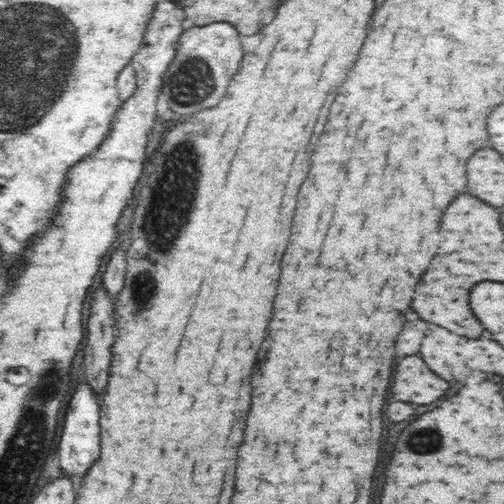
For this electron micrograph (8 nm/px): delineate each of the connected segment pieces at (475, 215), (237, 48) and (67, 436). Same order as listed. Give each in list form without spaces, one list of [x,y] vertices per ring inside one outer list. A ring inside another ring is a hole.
[[[462,194],[458,196],[448,208],[446,208],[446,214],[442,216],[442,228],[444,230],[468,230],[468,226],[486,226],[490,224],[490,228],[498,226],[498,210],[484,204],[482,200],[474,198],[474,196],[468,196],[468,194]],[[458,214],[464,214],[464,222],[458,224],[456,216]]]
[[[212,22],[210,26],[194,26],[180,34],[178,52],[168,66],[168,74],[164,78],[162,94],[168,102],[168,108],[176,113],[176,117],[193,115],[204,108],[216,106],[230,86],[234,74],[242,68],[242,42],[238,30],[229,22]]]
[[[78,384],[76,392],[68,402],[60,442],[56,443],[60,468],[65,476],[84,476],[90,470],[90,466],[98,460],[98,454],[100,454],[100,444],[98,444],[100,442],[100,426],[98,426],[98,420],[100,420],[100,406],[98,406],[98,400],[96,400],[94,392],[90,390],[89,384]]]

